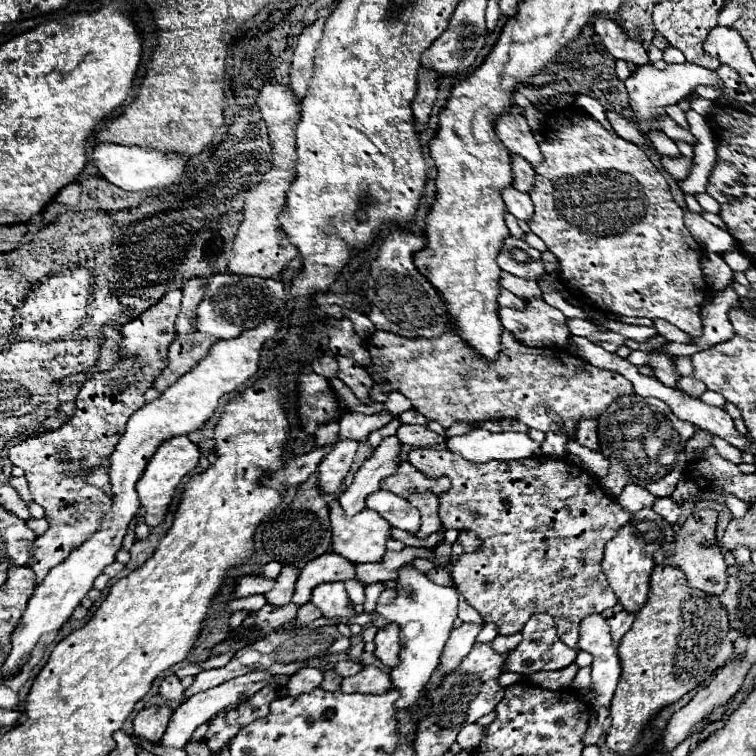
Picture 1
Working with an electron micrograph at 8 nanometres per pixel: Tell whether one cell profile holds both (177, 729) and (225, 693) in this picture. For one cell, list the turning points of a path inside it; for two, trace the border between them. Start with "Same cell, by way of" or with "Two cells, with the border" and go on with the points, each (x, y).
Same cell, by way of (201, 714)

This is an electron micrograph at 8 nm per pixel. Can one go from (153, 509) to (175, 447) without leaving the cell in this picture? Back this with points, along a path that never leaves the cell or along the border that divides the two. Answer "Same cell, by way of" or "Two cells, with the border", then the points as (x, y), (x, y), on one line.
Same cell, by way of (148, 476)

